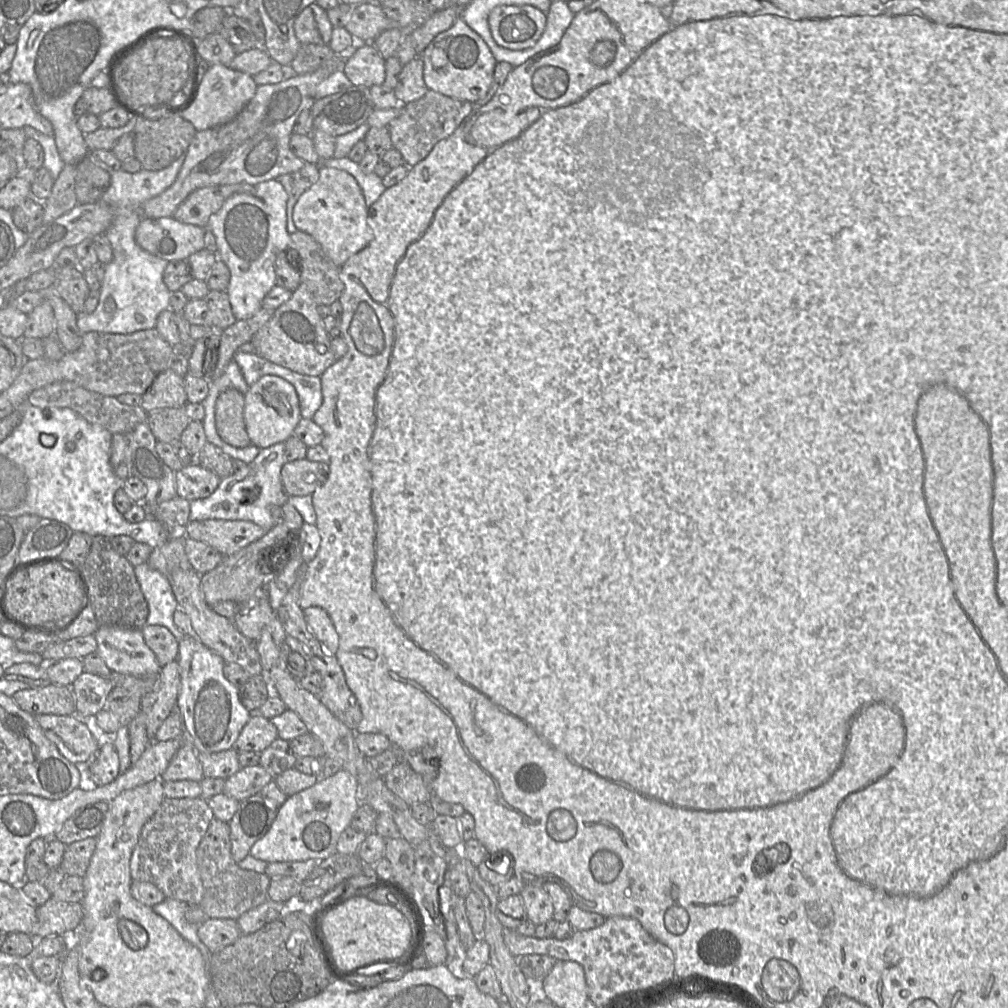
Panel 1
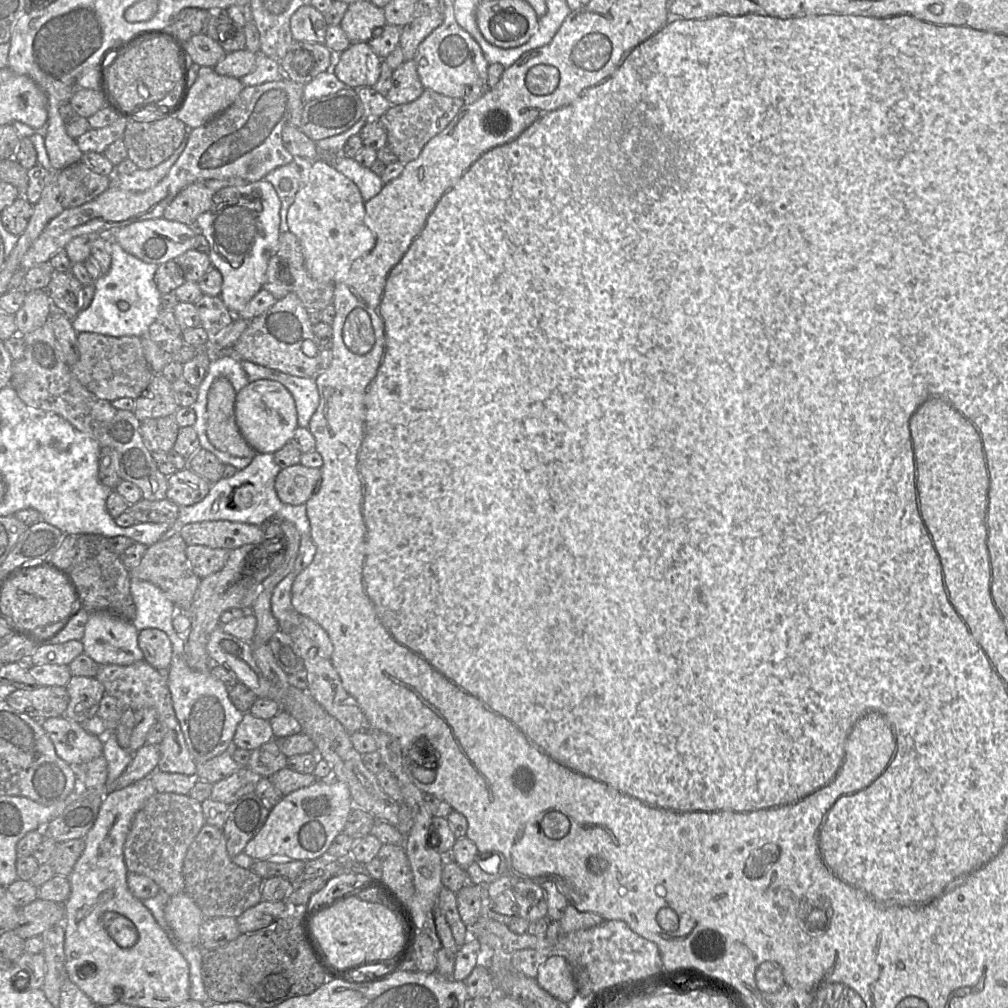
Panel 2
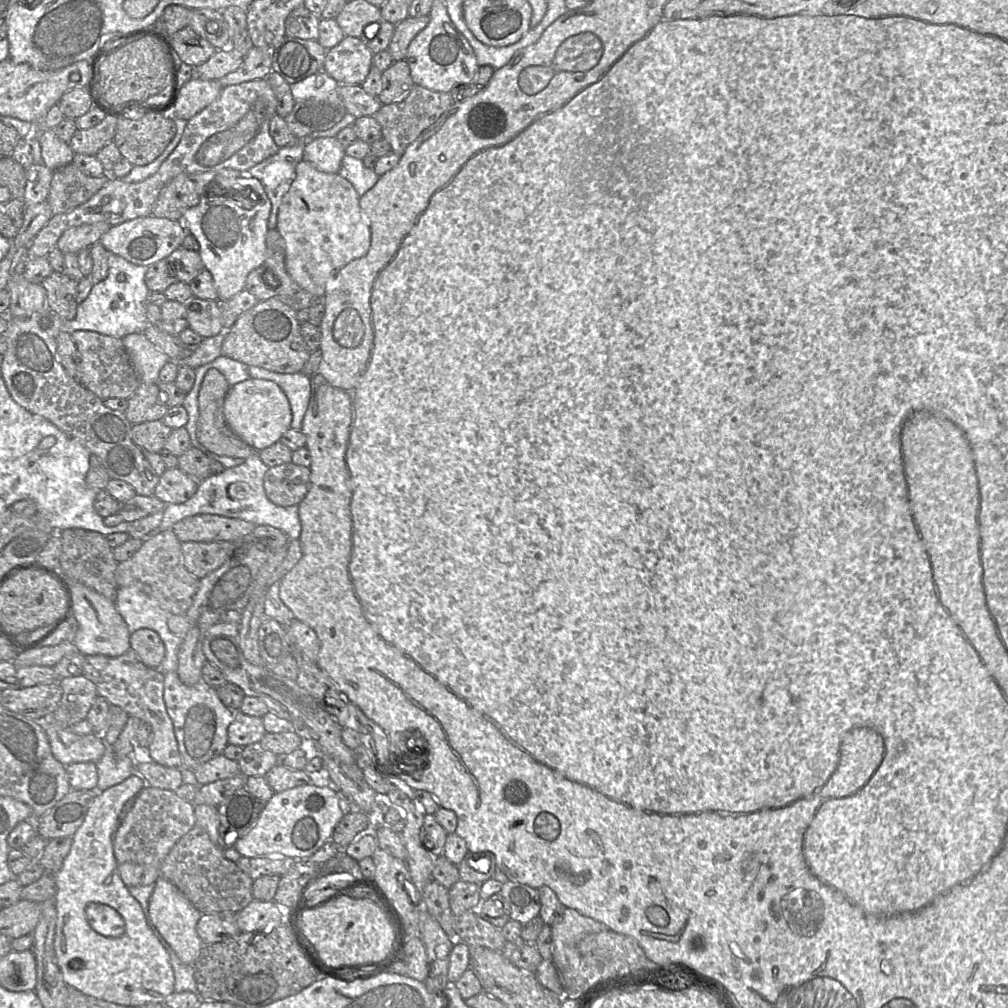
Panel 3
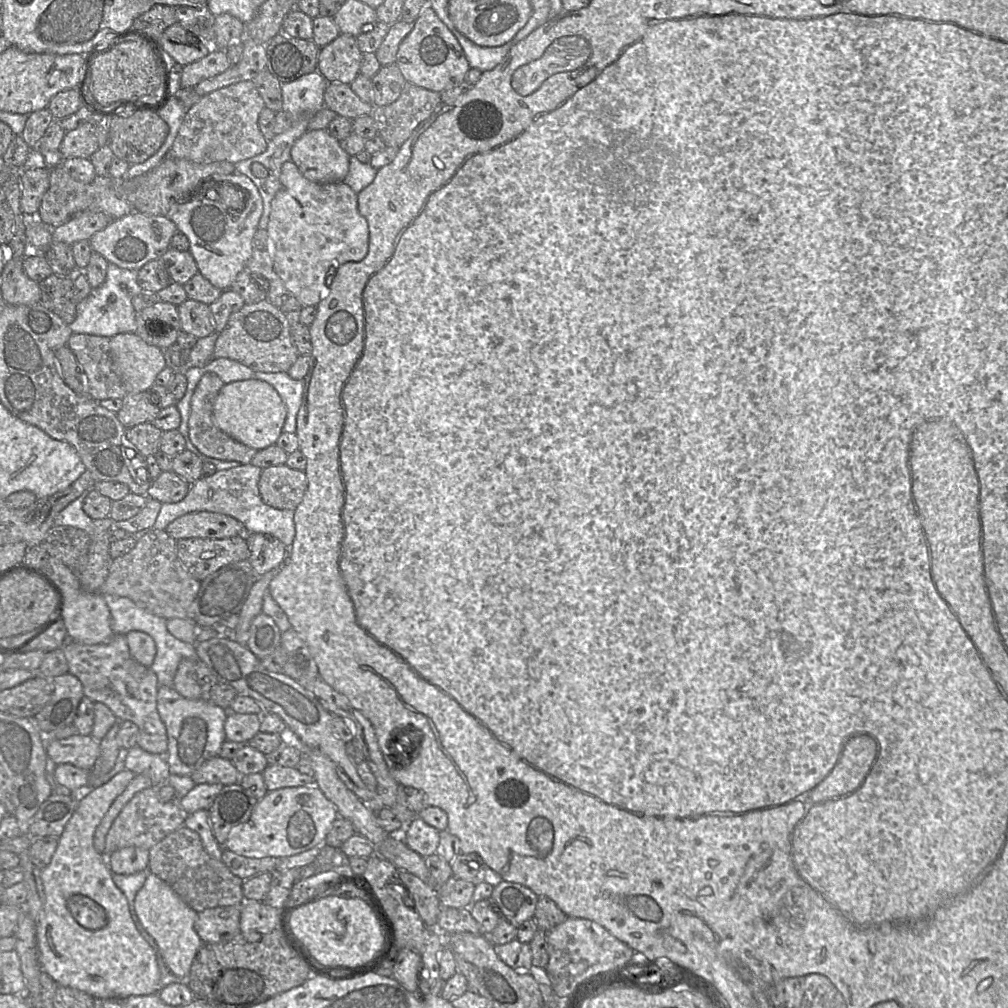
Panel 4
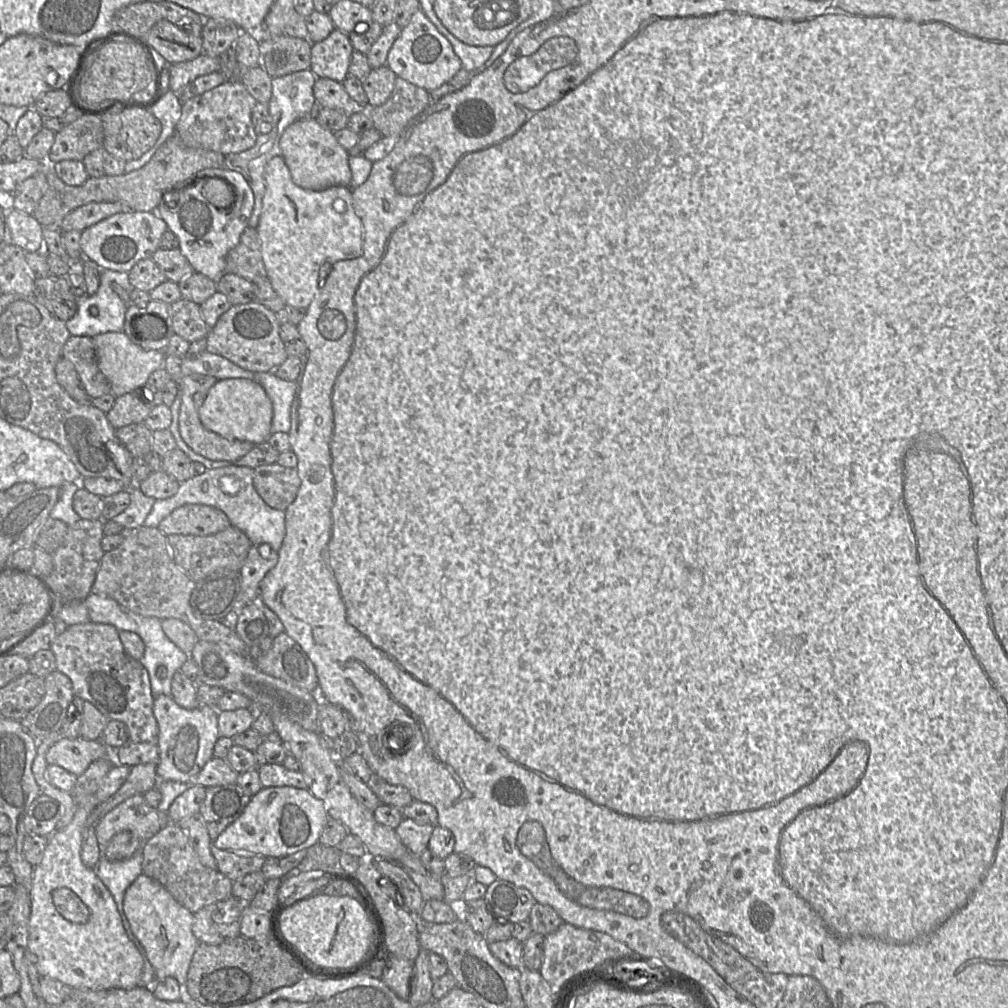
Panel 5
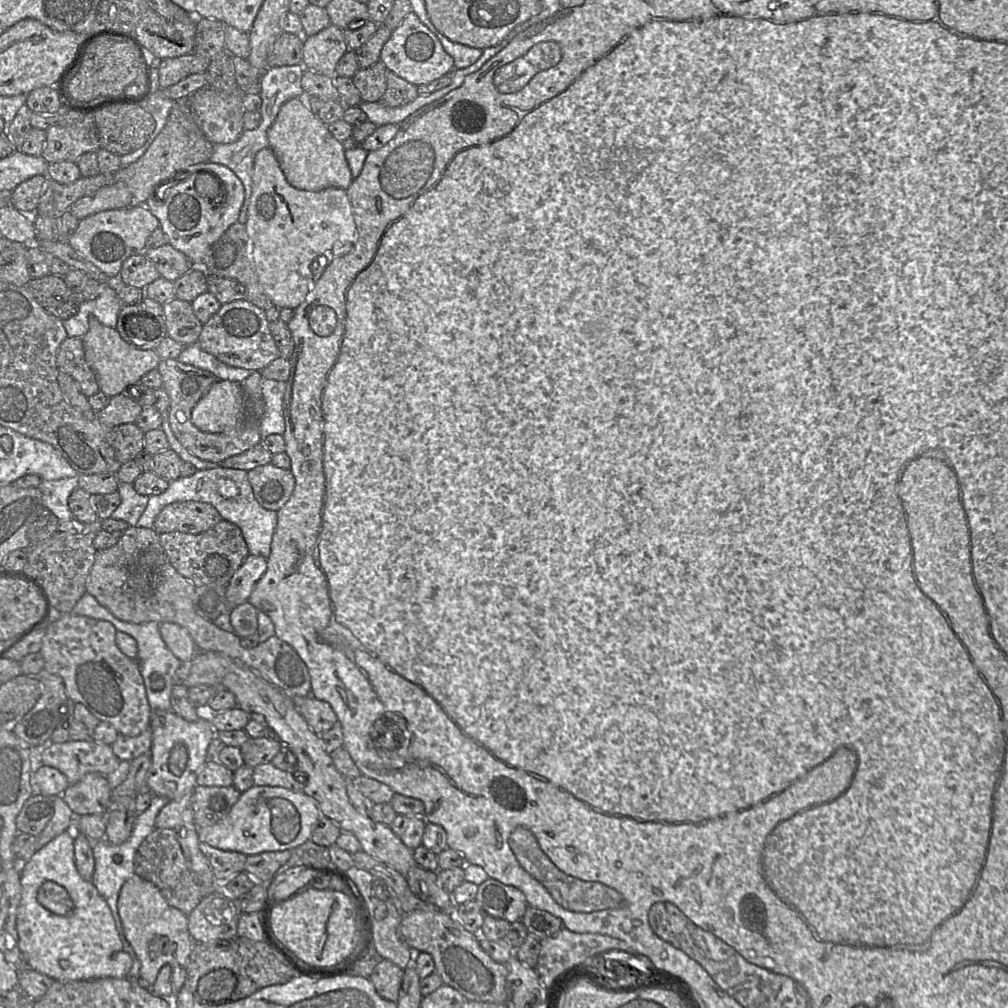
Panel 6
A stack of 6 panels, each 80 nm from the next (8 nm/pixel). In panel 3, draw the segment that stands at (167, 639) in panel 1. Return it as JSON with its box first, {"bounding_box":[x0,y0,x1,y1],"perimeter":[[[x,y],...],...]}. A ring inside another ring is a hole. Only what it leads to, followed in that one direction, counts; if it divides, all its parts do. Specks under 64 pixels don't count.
{"bounding_box":[130,628,165,669],"perimeter":[[[141,628],[130,634],[130,647],[139,659],[156,669],[165,657],[165,645],[160,636],[151,629]]]}

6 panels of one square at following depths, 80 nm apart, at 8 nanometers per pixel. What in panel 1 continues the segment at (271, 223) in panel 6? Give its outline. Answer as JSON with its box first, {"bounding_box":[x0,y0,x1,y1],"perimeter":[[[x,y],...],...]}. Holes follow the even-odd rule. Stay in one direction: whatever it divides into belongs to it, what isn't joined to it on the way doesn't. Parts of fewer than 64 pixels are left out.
{"bounding_box":[293,166,374,267],"perimeter":[[[319,166],[319,179],[298,199],[293,208],[296,228],[312,236],[325,255],[341,267],[354,254],[365,249],[374,239],[368,206],[356,179],[340,169]]]}

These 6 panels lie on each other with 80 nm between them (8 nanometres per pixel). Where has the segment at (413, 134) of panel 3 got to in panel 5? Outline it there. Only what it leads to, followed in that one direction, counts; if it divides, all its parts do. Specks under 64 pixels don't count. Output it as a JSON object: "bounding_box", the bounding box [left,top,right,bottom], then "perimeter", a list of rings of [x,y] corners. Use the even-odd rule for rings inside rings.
{"bounding_box":[370,77,431,137],"perimeter":[[[396,77],[394,89],[386,102],[370,109],[373,127],[382,137],[399,137],[409,123],[431,102],[430,92]]]}

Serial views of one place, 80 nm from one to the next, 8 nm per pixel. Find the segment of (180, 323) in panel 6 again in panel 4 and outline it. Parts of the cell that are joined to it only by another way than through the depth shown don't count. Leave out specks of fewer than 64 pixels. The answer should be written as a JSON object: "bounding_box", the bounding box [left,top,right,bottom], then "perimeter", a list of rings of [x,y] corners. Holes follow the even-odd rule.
{"bounding_box":[177,299,215,338],"perimeter":[[[187,299],[177,306],[181,331],[204,338],[215,331],[214,317],[209,305],[200,301]]]}

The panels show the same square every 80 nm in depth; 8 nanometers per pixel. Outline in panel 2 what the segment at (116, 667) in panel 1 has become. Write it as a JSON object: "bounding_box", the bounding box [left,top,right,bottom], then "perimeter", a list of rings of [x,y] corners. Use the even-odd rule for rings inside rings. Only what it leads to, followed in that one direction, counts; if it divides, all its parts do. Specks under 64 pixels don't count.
{"bounding_box":[81,612,144,666],"perimeter":[[[90,612],[81,642],[84,653],[99,665],[128,666],[144,660],[138,634],[129,621],[106,612]]]}

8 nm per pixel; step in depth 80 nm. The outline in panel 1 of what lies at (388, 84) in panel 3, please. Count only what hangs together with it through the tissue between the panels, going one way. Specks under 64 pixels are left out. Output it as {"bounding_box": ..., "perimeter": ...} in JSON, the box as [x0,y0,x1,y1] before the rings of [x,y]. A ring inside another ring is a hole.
{"bounding_box":[393,56,428,105],"perimeter":[[[417,56],[402,67],[398,83],[393,89],[401,105],[408,104],[423,97],[428,88],[423,79],[424,62]]]}

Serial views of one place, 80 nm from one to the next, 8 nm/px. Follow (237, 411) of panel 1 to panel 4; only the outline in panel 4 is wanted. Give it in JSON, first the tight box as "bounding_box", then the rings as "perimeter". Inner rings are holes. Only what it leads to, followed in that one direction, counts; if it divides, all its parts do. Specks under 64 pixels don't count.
{"bounding_box":[188,372,257,464],"perimeter":[[[212,372],[204,374],[200,379],[190,401],[191,411],[188,420],[189,439],[206,456],[222,461],[237,461],[240,464],[247,464],[250,463],[257,450],[228,436],[217,428],[213,422],[213,406],[223,385],[224,382],[218,375]]]}

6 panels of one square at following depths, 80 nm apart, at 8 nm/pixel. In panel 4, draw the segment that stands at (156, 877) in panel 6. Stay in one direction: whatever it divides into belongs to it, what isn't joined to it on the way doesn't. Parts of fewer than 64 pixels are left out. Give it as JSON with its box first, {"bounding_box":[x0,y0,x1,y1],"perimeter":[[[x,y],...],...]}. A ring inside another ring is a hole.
{"bounding_box":[147,826,245,913],"perimeter":[[[184,826],[173,831],[149,849],[147,869],[151,874],[165,881],[197,913],[219,906],[242,905],[245,901],[242,891],[243,880],[234,875],[221,860],[212,858],[204,849],[200,836]]]}

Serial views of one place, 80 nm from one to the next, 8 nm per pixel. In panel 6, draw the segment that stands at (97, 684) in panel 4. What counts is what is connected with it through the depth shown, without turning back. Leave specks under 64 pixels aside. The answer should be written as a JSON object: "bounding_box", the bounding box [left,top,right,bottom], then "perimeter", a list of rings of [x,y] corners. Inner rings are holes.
{"bounding_box":[39,613,151,737],"perimeter":[[[63,613],[55,620],[47,620],[46,634],[39,652],[45,666],[44,673],[59,675],[65,685],[67,698],[84,705],[100,722],[110,723],[119,734],[135,737],[150,727],[151,709],[144,680],[136,659],[130,659],[116,644],[118,631],[110,622],[87,616]]]}

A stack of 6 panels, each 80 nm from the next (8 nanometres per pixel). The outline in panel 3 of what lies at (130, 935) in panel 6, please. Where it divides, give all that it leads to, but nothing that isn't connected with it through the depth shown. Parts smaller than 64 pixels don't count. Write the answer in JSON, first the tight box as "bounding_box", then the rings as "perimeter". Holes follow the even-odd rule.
{"bounding_box":[148,877,204,965],"perimeter":[[[159,877],[154,883],[148,911],[151,926],[157,937],[163,939],[182,963],[194,965],[204,947],[196,930],[197,922],[202,913],[174,884],[163,877]]]}

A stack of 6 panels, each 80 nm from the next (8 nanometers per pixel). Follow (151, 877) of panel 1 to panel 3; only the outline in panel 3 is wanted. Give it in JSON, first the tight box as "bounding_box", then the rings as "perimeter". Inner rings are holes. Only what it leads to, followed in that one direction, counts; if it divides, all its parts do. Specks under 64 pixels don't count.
{"bounding_box":[113,786,195,868],"perimeter":[[[146,786],[135,797],[130,810],[122,815],[122,820],[113,837],[114,856],[119,864],[130,862],[159,868],[175,843],[195,826],[195,805],[192,802],[183,800],[174,791]]]}

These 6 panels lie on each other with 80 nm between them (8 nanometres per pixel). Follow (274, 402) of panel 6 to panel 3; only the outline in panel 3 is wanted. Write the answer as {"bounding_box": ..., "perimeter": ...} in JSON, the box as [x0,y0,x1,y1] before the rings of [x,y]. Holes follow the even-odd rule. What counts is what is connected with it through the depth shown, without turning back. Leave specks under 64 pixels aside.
{"bounding_box":[248,366,310,430],"perimeter":[[[249,366],[248,372],[251,378],[271,380],[280,386],[290,404],[291,429],[300,430],[310,401],[310,376],[301,372],[280,373],[256,366]]]}

